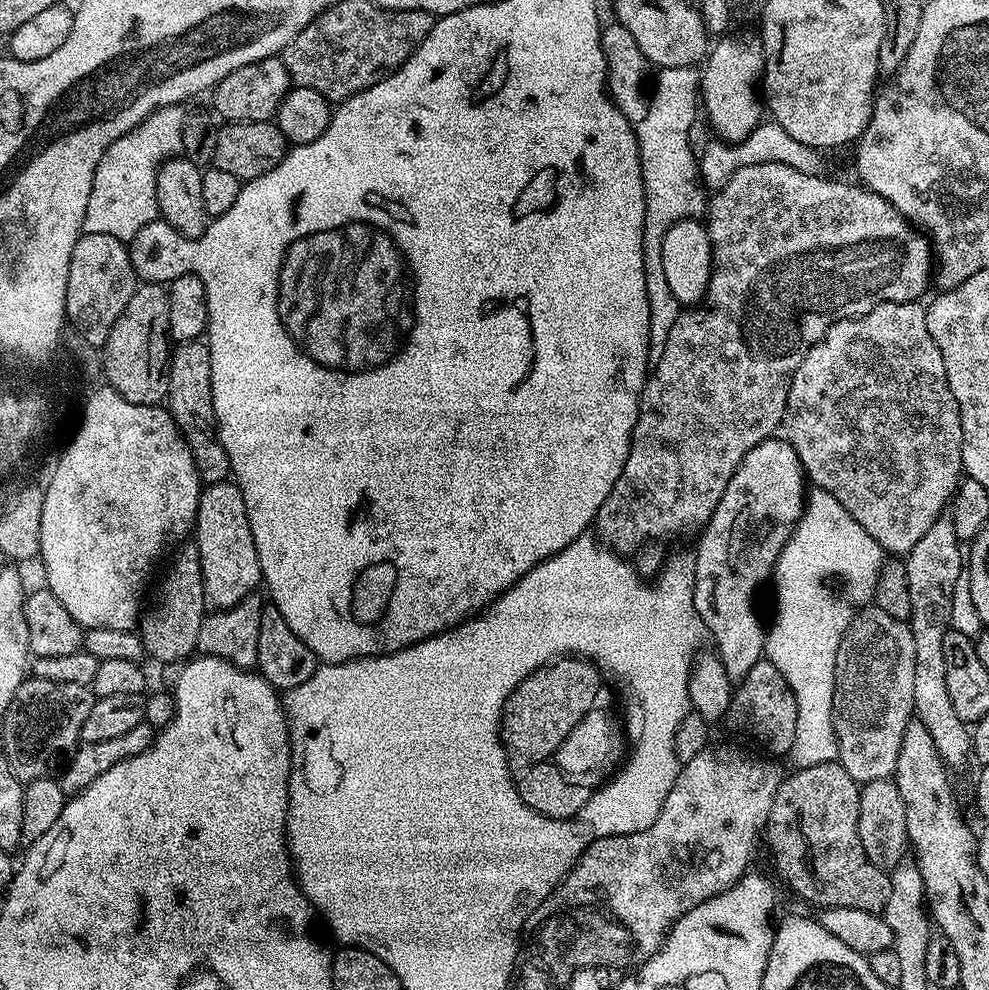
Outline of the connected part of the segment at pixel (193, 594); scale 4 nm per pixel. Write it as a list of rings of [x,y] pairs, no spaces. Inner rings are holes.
[[[188,542],[184,546],[185,548],[177,554],[172,569],[165,574],[164,581],[160,584],[156,605],[149,612],[147,609],[143,613],[138,625],[145,653],[164,664],[172,664],[180,659],[183,661],[196,652],[198,630],[202,630],[202,622],[206,615],[200,552],[196,549],[195,543]]]

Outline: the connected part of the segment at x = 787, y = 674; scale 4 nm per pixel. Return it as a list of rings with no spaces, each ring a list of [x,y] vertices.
[[[813,487],[807,493],[804,501],[804,512],[800,515],[800,521],[796,524],[792,536],[786,542],[786,546],[780,551],[780,557],[774,569],[774,584],[776,580],[776,621],[770,624],[766,632],[766,659],[774,666],[778,666],[778,670],[782,674],[782,678],[786,678],[786,682],[790,686],[790,690],[796,695],[796,705],[798,706],[798,730],[794,734],[794,746],[790,753],[790,760],[796,768],[805,768],[806,766],[814,766],[815,764],[831,764],[834,758],[838,757],[838,742],[836,741],[836,731],[834,730],[834,722],[832,721],[832,703],[834,702],[834,682],[836,681],[836,655],[838,654],[838,646],[844,637],[844,630],[852,625],[853,616],[857,615],[858,610],[863,609],[865,605],[873,599],[873,588],[876,585],[876,579],[879,577],[880,568],[886,561],[886,553],[878,542],[874,542],[874,538],[870,538],[870,534],[866,534],[866,530],[862,530],[862,526],[858,526],[858,522],[854,522],[854,518],[844,509],[842,502],[838,502],[838,498],[834,498],[834,494],[826,494],[826,490]]]

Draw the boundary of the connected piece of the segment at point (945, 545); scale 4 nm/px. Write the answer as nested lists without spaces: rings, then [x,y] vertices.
[[[941,514],[934,526],[930,526],[930,530],[926,530],[926,534],[914,542],[903,561],[912,611],[910,627],[914,634],[912,706],[918,723],[926,726],[938,754],[952,770],[970,760],[972,751],[969,725],[954,714],[954,706],[950,703],[950,690],[946,690],[946,654],[942,654],[942,638],[949,632],[952,622],[954,586],[961,583],[966,568],[966,556],[963,551],[960,553],[960,548],[962,542],[954,530],[951,515]]]

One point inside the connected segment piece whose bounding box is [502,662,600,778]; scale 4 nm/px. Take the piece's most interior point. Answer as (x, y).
(536, 717)

